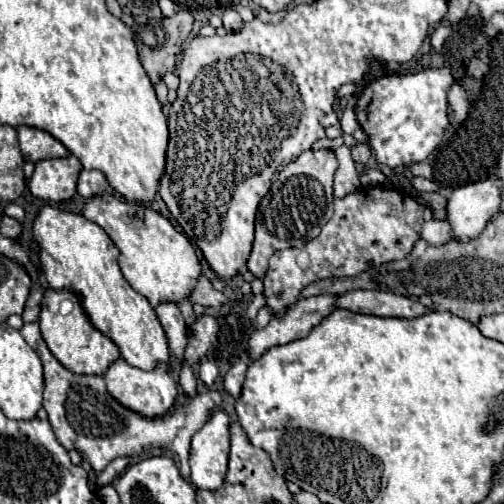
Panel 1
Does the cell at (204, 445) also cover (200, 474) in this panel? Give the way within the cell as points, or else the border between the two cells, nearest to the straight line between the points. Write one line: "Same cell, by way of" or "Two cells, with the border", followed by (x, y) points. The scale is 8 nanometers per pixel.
Same cell, by way of (202, 460)

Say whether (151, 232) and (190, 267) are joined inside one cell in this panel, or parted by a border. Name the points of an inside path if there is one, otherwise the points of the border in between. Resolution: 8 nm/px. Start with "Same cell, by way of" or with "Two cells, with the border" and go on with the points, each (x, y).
Same cell, by way of (172, 248)

